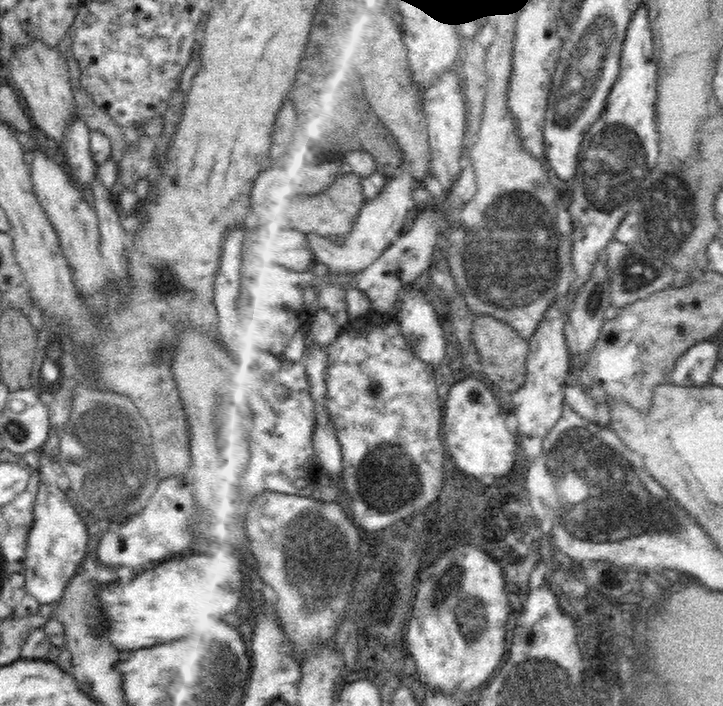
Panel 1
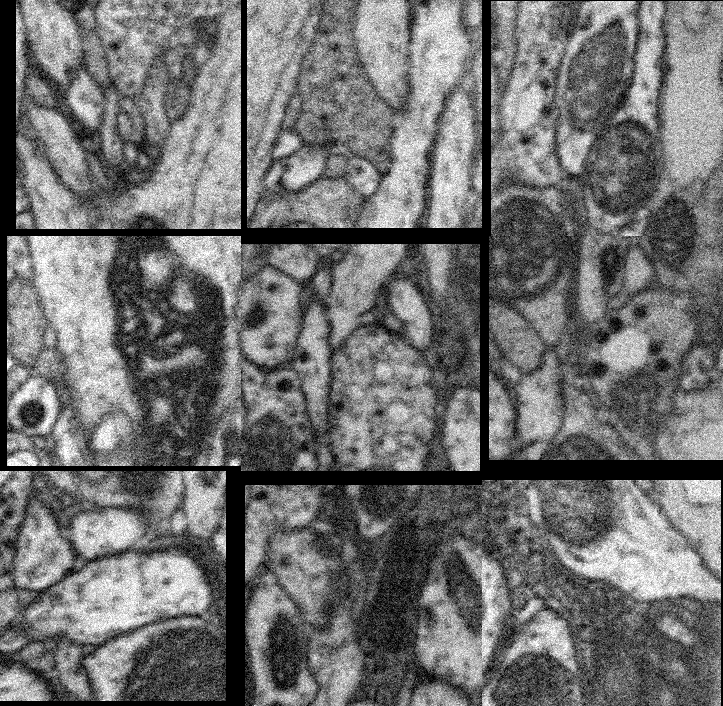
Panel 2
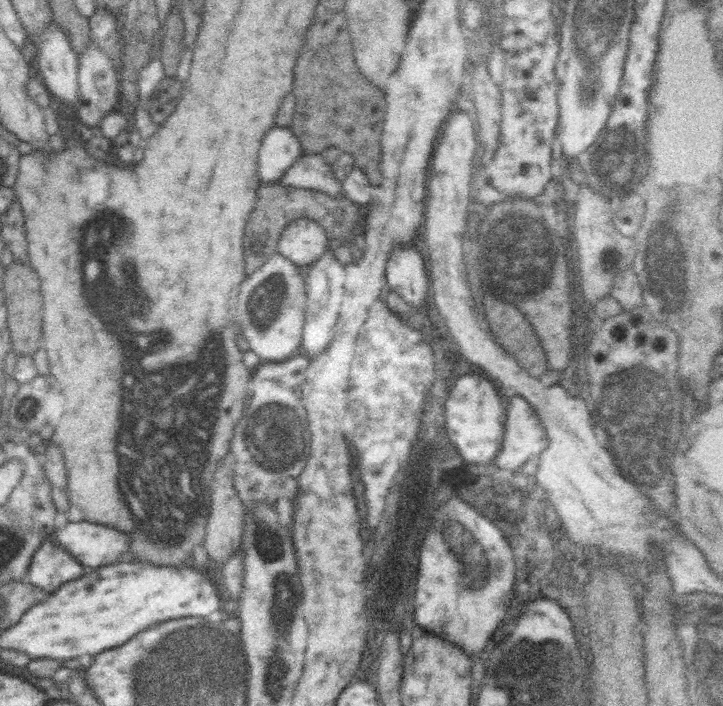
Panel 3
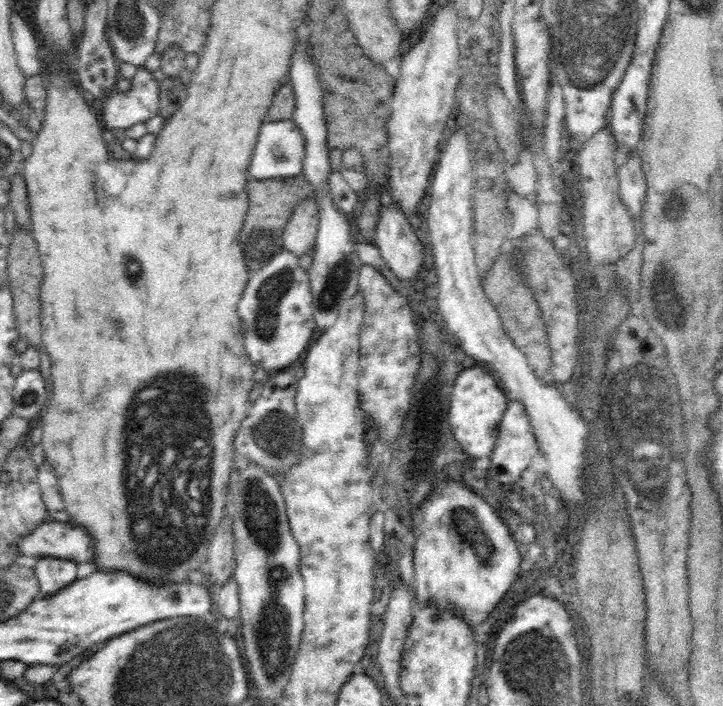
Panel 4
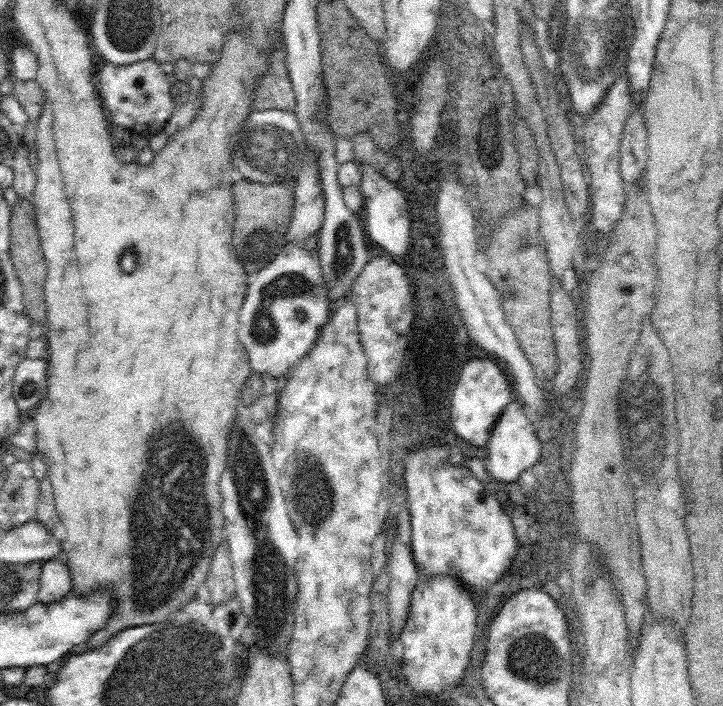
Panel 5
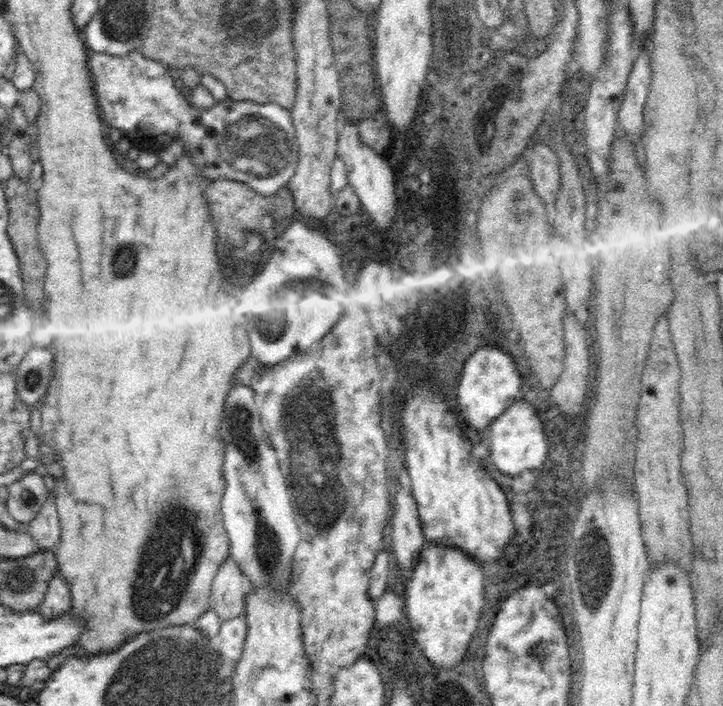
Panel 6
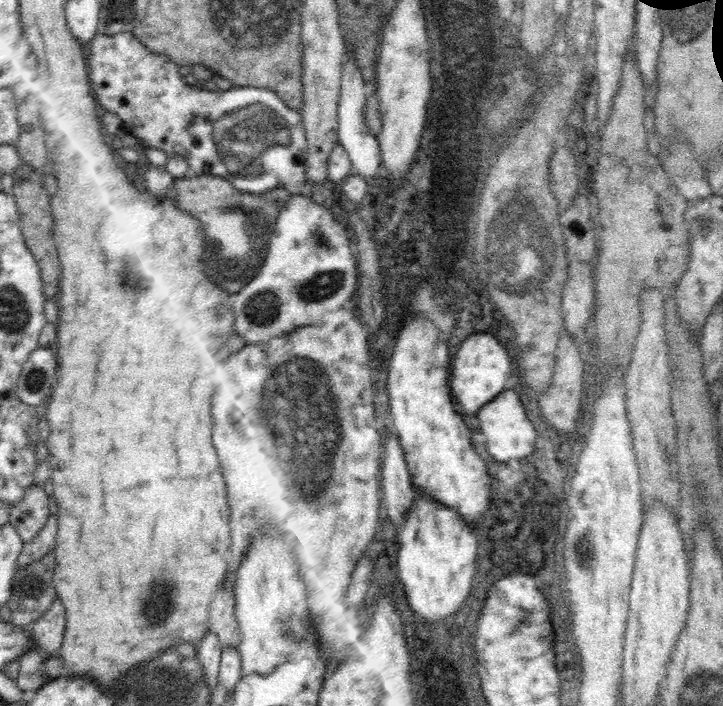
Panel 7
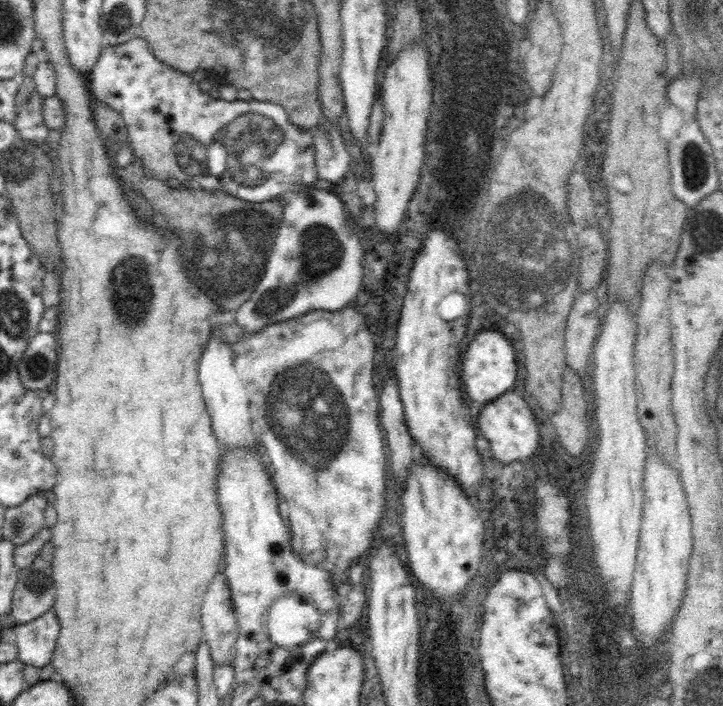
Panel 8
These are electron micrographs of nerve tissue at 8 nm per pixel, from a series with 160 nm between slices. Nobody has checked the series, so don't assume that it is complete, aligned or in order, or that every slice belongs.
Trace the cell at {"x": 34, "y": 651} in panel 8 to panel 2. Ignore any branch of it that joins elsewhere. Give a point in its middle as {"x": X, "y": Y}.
{"x": 42, "y": 558}

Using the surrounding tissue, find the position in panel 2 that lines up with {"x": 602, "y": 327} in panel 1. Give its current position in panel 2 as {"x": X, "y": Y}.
{"x": 606, "y": 321}

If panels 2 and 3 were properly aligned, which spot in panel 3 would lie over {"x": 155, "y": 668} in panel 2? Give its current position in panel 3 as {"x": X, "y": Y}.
{"x": 171, "y": 673}

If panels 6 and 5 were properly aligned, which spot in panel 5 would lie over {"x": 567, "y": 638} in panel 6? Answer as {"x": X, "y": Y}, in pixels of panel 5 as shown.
{"x": 562, "y": 639}

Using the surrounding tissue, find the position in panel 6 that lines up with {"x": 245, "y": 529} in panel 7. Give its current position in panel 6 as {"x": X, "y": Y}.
{"x": 246, "y": 521}

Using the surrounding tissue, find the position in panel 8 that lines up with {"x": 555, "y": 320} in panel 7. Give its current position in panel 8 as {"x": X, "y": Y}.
{"x": 559, "y": 327}

